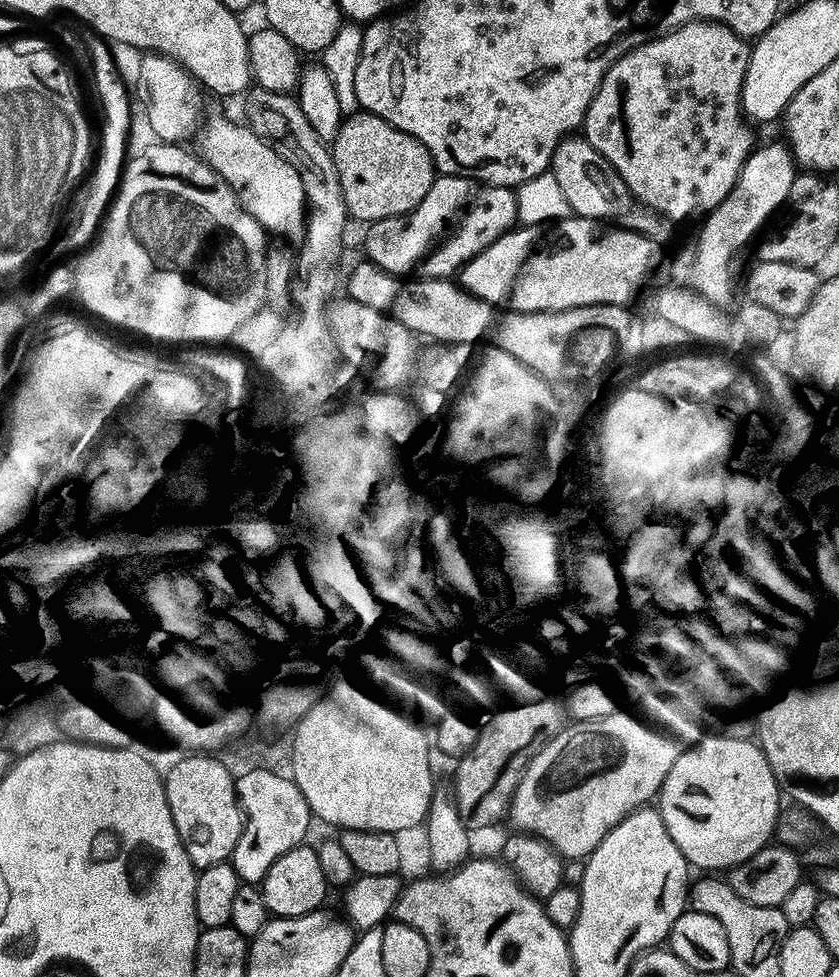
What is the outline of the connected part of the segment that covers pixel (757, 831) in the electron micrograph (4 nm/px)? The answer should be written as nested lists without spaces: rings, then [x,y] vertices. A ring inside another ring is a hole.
[[[705,734],[693,748],[687,748],[680,755],[674,766],[670,766],[670,774],[666,774],[658,800],[665,809],[672,808],[672,816],[670,812],[664,818],[666,830],[670,830],[670,838],[674,838],[678,850],[682,850],[693,869],[731,870],[758,854],[758,850],[768,847],[776,831],[776,822],[782,815],[780,796],[782,789],[759,743],[723,734]]]

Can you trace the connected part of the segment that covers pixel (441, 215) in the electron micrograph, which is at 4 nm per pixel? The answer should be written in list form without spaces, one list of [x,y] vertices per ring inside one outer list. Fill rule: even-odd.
[[[440,174],[416,208],[403,216],[371,221],[364,236],[364,248],[369,261],[397,278],[415,274],[442,280],[455,277],[505,235],[517,220],[517,193],[513,189]]]

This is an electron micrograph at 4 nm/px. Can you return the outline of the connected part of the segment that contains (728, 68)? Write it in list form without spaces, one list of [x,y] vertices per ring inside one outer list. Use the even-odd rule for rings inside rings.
[[[691,20],[615,60],[586,110],[584,139],[618,170],[638,200],[669,222],[713,212],[734,190],[734,182],[738,182],[738,174],[754,150],[752,132],[740,107],[750,51],[749,41],[744,40],[741,33],[715,20]]]

